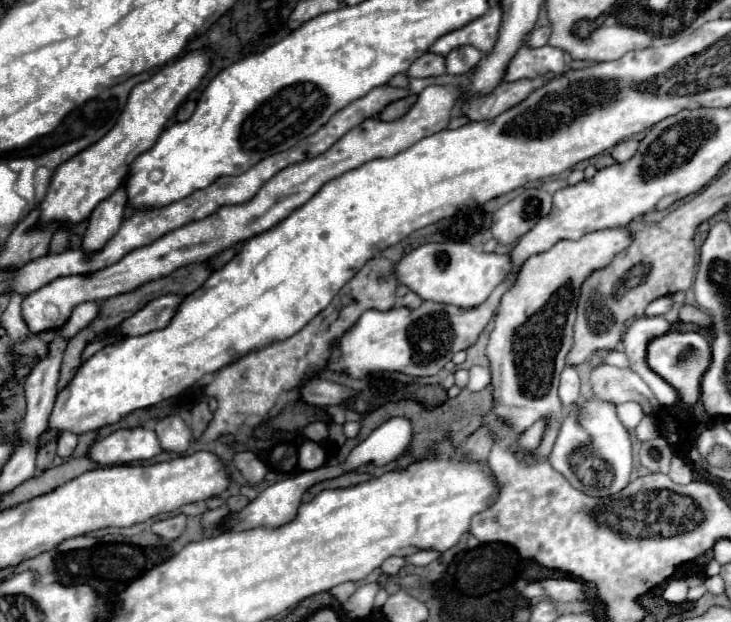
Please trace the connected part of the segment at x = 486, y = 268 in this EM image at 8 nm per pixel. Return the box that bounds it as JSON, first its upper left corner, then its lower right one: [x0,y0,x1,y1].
[397,241,511,307]

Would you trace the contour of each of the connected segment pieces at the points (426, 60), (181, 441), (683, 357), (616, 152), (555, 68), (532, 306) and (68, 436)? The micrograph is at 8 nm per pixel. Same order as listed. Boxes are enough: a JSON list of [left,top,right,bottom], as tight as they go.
[[407,53,445,77],[155,415,191,453],[647,331,711,379],[611,139,639,161],[503,45,565,81],[487,227,631,459],[57,433,77,459]]

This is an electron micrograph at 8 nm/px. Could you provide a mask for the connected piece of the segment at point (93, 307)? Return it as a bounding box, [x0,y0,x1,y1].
[63,301,99,339]

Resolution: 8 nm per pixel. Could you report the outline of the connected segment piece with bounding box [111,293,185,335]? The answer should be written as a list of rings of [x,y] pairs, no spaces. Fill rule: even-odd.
[[[161,295],[153,301],[149,301],[143,309],[139,309],[135,315],[125,319],[119,327],[115,327],[111,333],[123,333],[123,335],[143,335],[155,329],[163,329],[171,323],[175,309],[183,301],[183,295]]]

